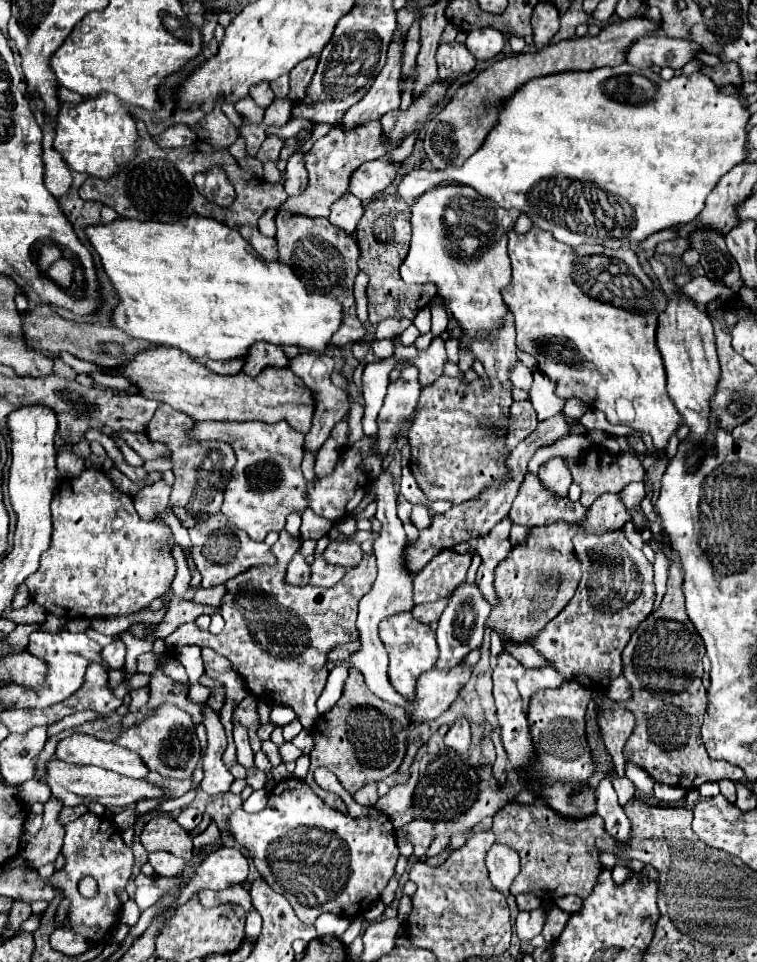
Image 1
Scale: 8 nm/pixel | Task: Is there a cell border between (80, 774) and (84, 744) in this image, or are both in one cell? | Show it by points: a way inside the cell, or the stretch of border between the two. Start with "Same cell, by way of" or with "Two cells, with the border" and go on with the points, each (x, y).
Two cells, with the border (55, 758), (60, 758), (62, 761), (73, 764), (95, 765), (102, 769), (131, 777), (132, 779), (144, 778)

